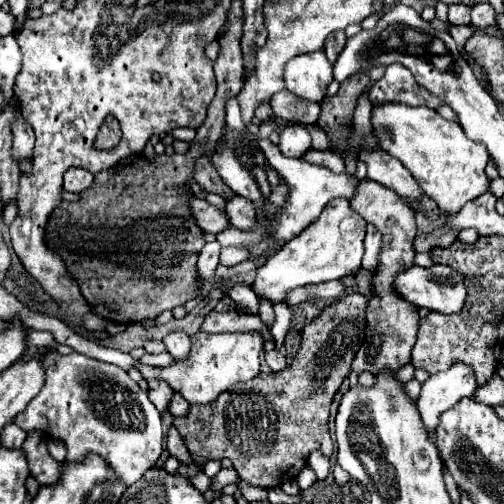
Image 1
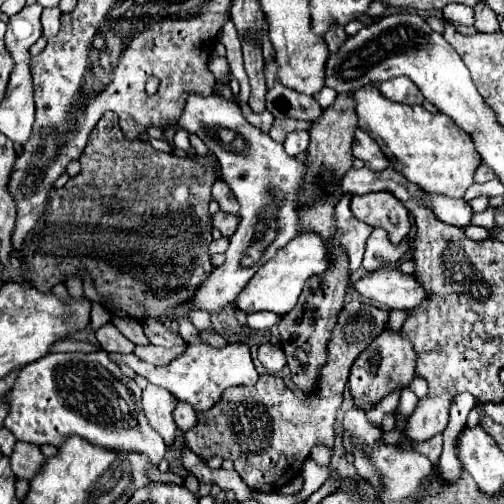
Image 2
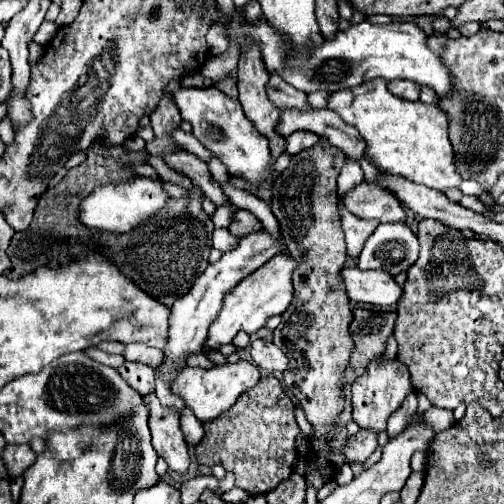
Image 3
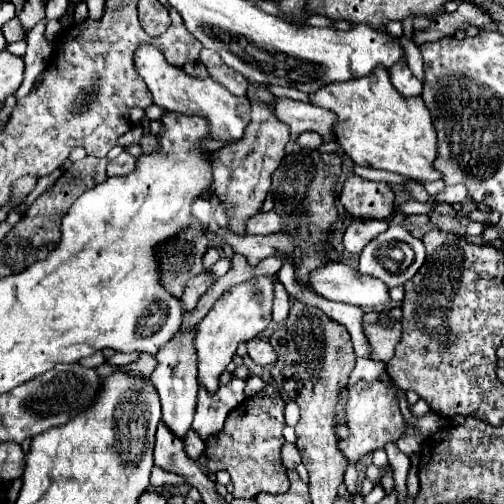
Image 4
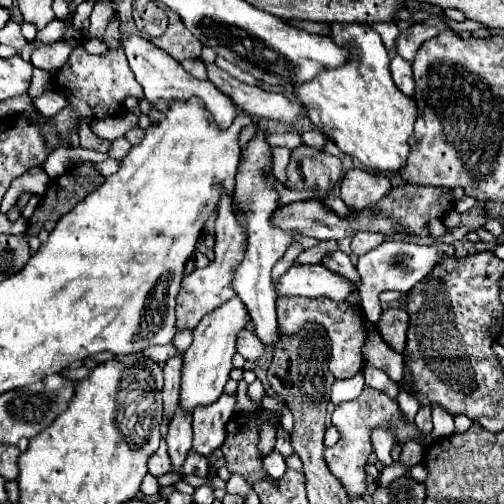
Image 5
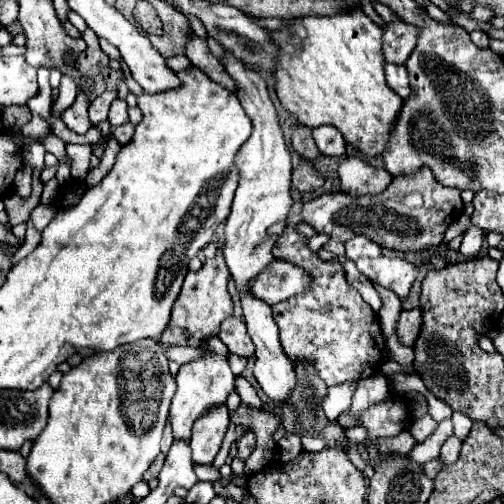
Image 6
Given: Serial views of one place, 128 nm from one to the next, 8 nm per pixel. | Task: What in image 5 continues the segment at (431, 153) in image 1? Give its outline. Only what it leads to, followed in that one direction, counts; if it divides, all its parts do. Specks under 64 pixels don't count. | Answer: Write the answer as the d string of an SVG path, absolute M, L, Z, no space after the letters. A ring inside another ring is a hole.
M332 22L328 38L344 48L352 48L356 56L340 68L328 68L314 76L310 84L294 84L292 94L306 108L308 120L344 152L354 156L368 170L398 172L410 154L408 136L418 118L416 102L394 88L390 76L390 58L380 34L366 24Z

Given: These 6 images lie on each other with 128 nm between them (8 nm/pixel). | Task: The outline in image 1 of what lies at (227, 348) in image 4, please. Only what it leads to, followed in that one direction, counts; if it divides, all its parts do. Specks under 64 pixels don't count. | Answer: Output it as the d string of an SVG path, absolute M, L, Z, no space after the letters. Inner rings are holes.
M346 198L330 200L316 222L312 222L304 232L294 236L282 250L270 256L256 270L256 278L252 282L254 294L272 304L288 304L288 292L294 288L320 284L358 272L364 254L364 234L366 222L360 214L352 212L350 202Z

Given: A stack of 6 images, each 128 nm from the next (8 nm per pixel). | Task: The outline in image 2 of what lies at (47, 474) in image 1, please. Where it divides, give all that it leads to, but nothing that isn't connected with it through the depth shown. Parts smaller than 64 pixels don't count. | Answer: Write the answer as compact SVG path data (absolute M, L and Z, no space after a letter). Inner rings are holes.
M16 442L14 452L10 456L10 466L16 478L26 478L32 480L32 476L38 472L38 468L44 464L44 456L38 446L28 444L28 442Z

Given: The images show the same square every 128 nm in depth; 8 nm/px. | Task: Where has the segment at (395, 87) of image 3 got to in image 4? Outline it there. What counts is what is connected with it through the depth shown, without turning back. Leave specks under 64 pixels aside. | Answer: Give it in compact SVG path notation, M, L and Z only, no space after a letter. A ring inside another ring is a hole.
M398 64L396 68L390 68L390 78L402 96L420 96L422 82L410 72L408 64Z

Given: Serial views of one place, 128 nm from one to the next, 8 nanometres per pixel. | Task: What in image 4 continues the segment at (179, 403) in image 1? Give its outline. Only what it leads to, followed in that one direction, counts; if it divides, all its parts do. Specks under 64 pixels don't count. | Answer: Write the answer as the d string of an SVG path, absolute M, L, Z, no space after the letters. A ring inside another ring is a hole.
M194 430L188 432L188 436L186 436L186 440L184 440L184 448L186 448L188 458L194 460L194 462L204 454L204 442L200 440L200 436L198 436Z

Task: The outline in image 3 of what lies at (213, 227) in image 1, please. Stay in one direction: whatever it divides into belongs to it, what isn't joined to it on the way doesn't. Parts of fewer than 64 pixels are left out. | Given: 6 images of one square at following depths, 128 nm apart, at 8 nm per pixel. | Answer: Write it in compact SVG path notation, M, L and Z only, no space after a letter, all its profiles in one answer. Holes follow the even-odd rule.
M238 210L228 230L234 236L246 236L248 232L256 232L256 228L262 228L260 220L252 212L248 212L248 210Z

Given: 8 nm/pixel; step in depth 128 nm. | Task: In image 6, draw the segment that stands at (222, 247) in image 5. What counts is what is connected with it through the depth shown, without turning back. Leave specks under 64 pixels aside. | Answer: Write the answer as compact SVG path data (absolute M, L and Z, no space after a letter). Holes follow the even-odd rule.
M218 248L216 258L206 260L204 266L198 272L188 272L180 290L180 296L176 298L176 304L172 308L172 316L168 322L168 328L164 330L164 336L160 336L162 344L170 346L194 346L200 348L208 336L216 336L220 330L220 324L226 316L232 316L232 300L226 290L230 272L224 264L222 248Z

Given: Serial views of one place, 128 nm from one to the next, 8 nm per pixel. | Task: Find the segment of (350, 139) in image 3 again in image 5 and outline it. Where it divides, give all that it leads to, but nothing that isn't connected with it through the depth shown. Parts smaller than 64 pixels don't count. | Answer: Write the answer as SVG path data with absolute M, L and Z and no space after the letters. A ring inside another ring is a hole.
M214 62L206 64L206 72L208 72L208 80L216 84L220 92L228 94L234 100L234 104L238 104L238 108L244 108L244 112L248 112L250 116L274 118L292 124L298 120L300 114L304 114L302 104L292 102L284 94L270 94L260 90L258 86L242 84L236 78L232 78L228 72L220 70Z

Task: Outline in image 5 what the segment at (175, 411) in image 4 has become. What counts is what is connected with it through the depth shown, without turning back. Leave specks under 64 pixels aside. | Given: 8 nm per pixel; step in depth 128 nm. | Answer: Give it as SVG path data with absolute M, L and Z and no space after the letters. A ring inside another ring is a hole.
M180 408L170 420L166 444L168 444L168 454L172 460L172 472L178 472L180 478L184 478L182 464L192 448L192 416L186 416Z

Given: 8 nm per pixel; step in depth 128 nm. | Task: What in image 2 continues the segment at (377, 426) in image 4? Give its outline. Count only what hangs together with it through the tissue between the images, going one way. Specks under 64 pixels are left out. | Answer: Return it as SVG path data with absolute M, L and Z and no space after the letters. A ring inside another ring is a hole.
M390 328L382 332L356 360L356 364L350 370L350 394L354 398L354 406L360 410L366 410L364 404L376 406L382 398L392 394L394 390L408 388L410 382L414 380L414 364L416 364L416 354L412 344L402 338L400 334L394 334Z

